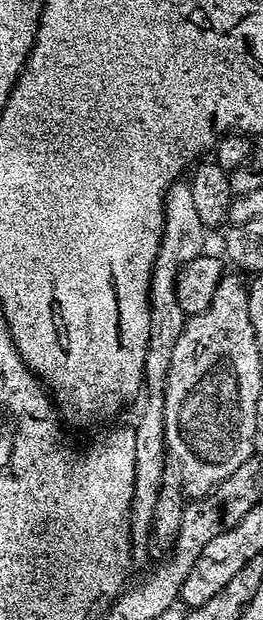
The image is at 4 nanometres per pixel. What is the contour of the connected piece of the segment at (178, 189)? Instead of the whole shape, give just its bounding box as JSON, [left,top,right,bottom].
[131,182,205,549]

